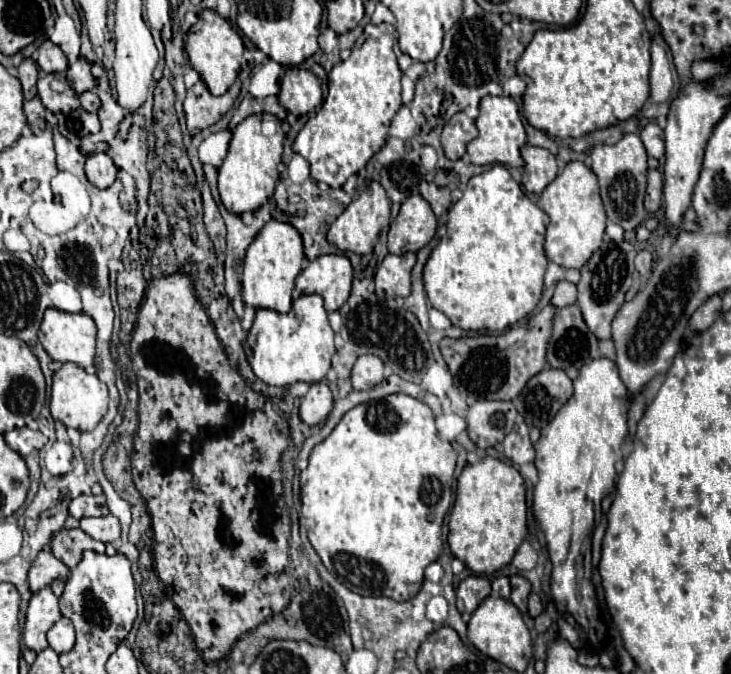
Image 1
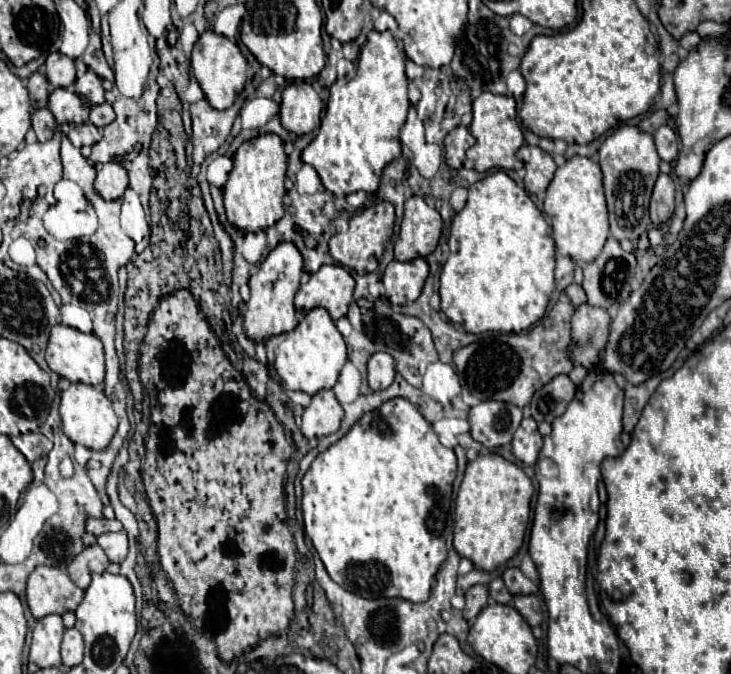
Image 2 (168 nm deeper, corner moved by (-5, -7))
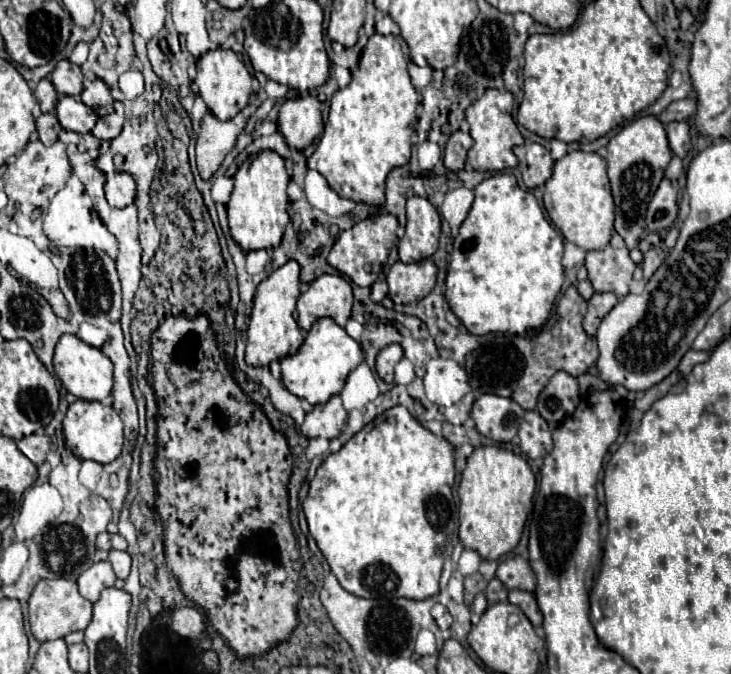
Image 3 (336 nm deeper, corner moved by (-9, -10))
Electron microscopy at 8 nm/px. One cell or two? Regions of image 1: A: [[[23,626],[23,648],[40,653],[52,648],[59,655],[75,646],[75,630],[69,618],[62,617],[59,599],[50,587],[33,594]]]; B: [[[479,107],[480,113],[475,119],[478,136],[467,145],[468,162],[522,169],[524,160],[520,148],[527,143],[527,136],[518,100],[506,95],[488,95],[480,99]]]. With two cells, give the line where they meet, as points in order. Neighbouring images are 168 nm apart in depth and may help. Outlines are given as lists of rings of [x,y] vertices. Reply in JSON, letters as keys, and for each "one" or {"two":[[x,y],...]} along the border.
{"A":{"two":[[63,617],[46,633],[46,640],[49,646]]},"B":"one"}

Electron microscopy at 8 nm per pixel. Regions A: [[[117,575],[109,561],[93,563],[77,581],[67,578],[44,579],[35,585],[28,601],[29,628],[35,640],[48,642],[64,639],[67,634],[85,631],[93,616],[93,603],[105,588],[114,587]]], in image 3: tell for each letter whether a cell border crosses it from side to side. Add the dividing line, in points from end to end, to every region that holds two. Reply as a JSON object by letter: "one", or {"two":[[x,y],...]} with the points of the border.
{"A":{"two":[[76,581],[78,591],[92,603]]}}

